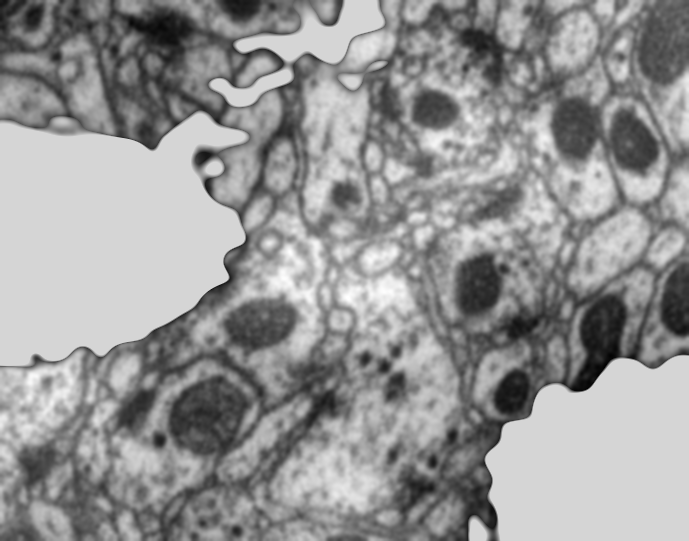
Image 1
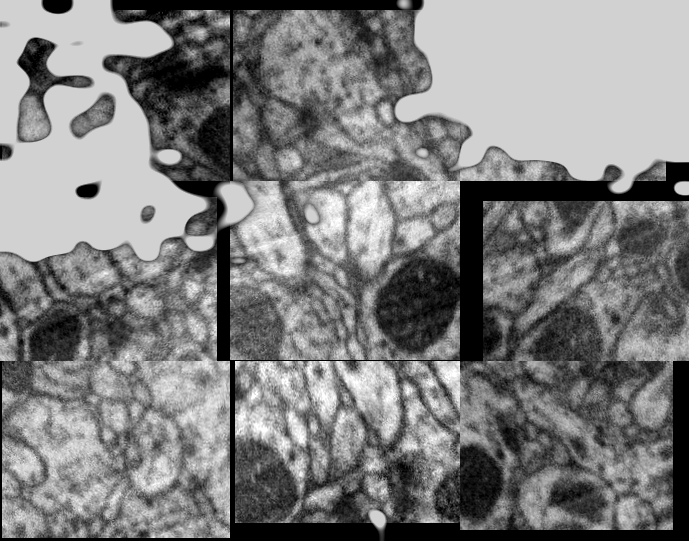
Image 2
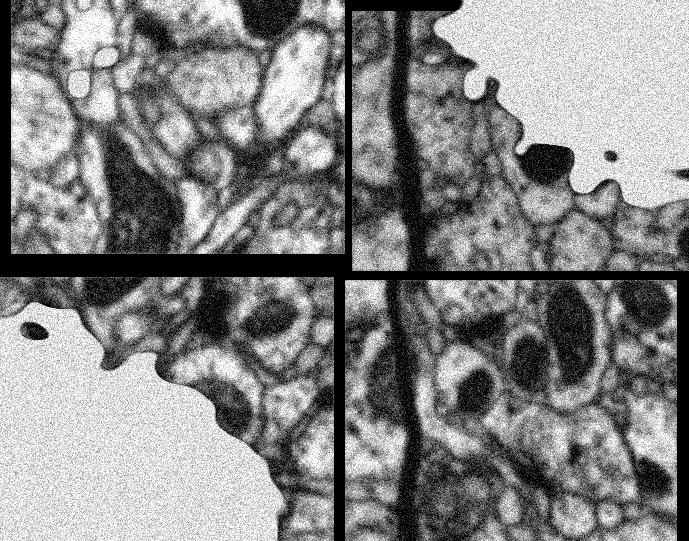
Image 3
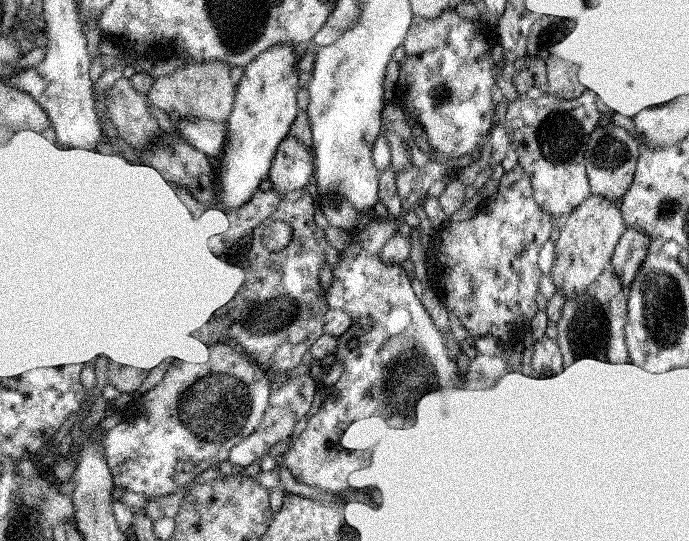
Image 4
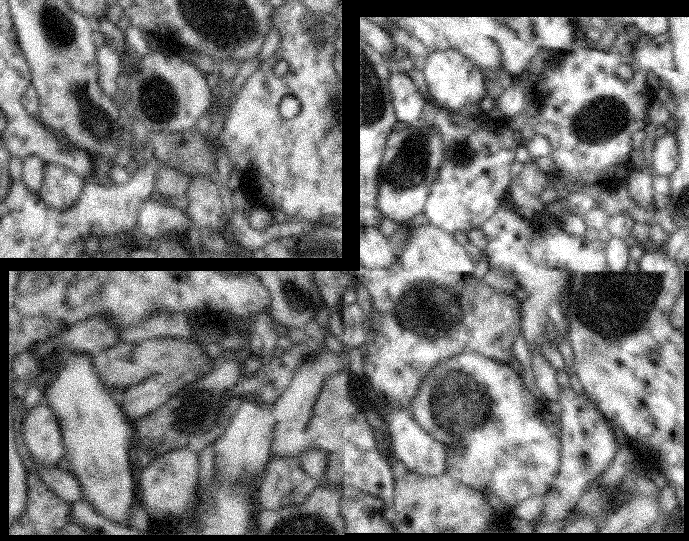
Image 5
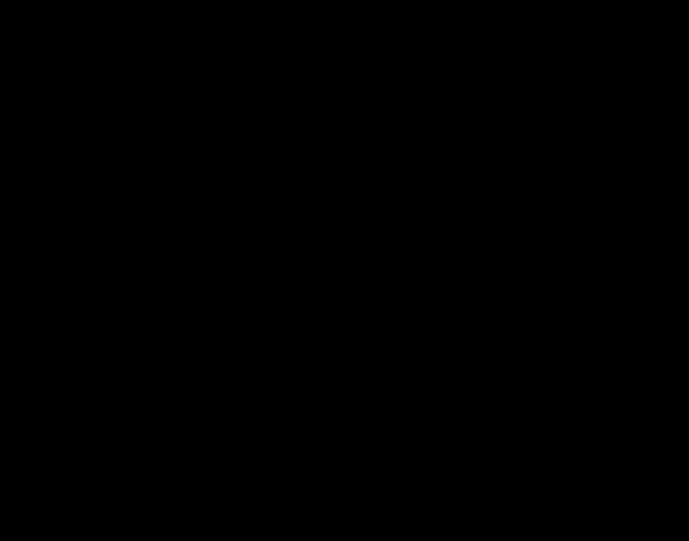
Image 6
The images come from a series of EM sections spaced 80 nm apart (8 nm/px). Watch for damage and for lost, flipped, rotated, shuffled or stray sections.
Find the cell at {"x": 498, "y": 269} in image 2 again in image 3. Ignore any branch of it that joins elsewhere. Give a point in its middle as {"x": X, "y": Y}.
{"x": 211, "y": 81}

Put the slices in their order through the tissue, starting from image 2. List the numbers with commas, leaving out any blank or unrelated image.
2, 5, 1, 4, 3

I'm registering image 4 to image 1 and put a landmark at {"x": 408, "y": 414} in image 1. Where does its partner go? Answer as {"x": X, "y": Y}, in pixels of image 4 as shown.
{"x": 407, "y": 407}

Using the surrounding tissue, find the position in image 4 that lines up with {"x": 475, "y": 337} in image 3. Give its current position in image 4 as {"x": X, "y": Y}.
{"x": 499, "y": 349}

